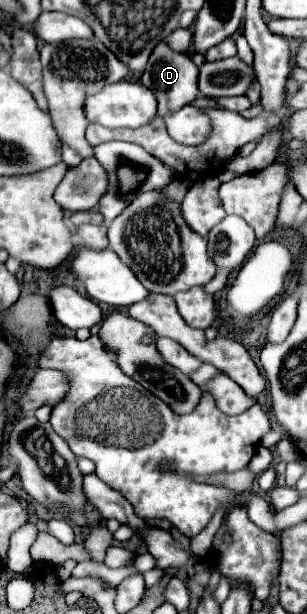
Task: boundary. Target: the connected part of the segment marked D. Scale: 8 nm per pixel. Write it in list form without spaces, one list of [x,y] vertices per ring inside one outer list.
[[[159,42],[153,50],[153,54],[149,56],[147,68],[141,76],[143,86],[147,86],[159,102],[159,116],[177,112],[179,108],[183,108],[185,104],[189,104],[191,100],[195,100],[195,96],[199,96],[197,90],[197,66],[191,62],[189,54],[183,52],[175,52],[173,48],[167,48],[167,42]]]

